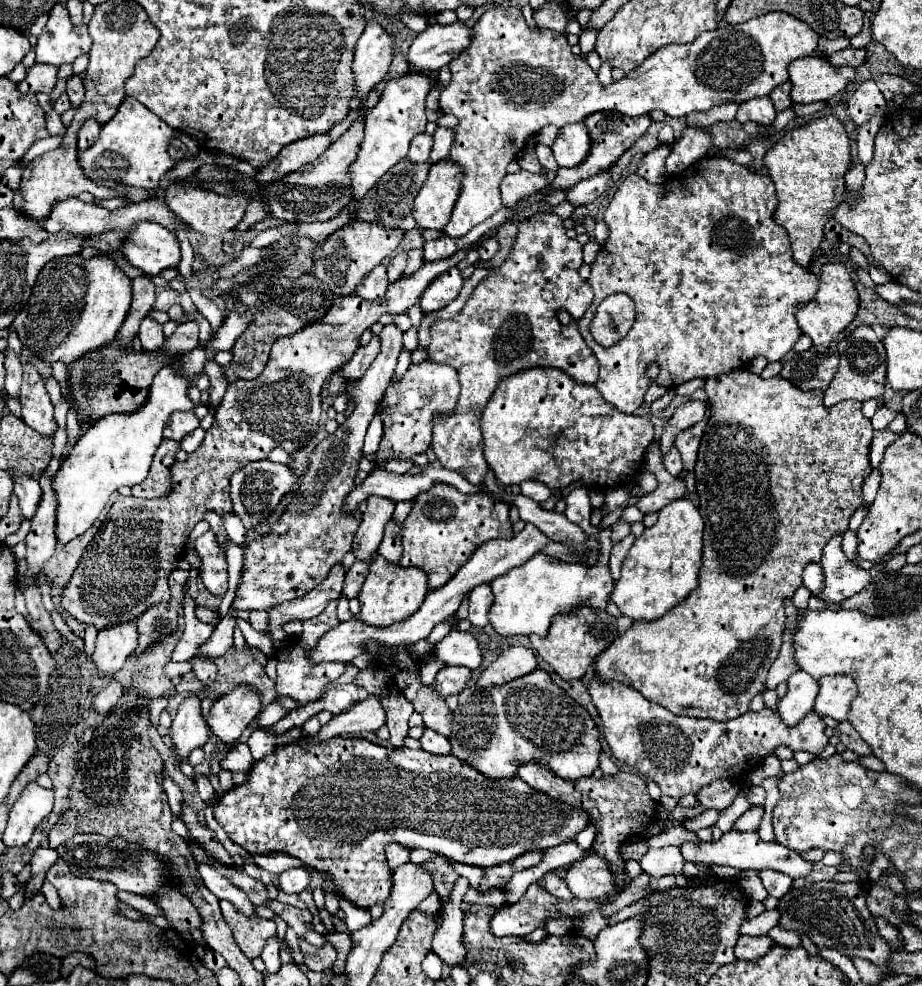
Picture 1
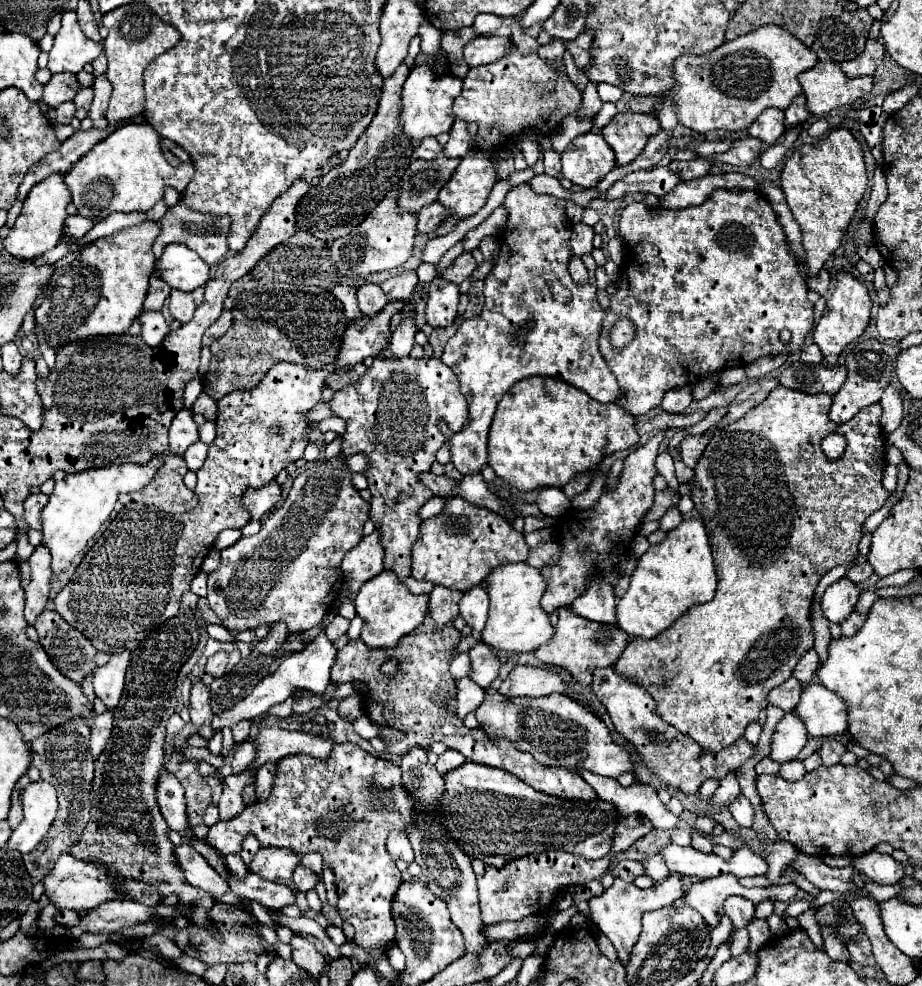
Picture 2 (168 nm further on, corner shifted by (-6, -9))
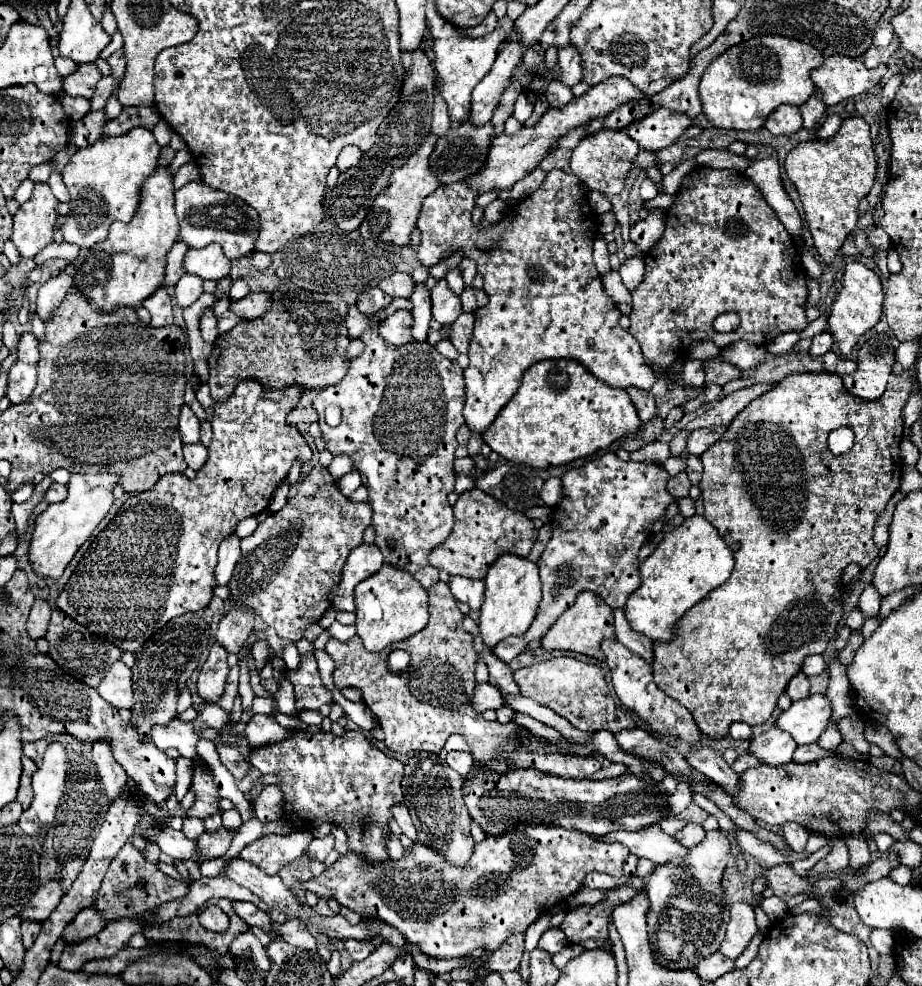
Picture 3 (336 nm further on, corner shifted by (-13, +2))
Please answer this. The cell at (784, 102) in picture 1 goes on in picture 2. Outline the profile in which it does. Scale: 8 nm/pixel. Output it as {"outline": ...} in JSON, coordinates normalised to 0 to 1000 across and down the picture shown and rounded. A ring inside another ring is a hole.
{"outline":[[[868,95],[859,105],[857,110],[852,112],[852,130],[861,130],[861,128],[870,128],[879,122],[879,114],[874,110],[874,99],[872,95]]]}

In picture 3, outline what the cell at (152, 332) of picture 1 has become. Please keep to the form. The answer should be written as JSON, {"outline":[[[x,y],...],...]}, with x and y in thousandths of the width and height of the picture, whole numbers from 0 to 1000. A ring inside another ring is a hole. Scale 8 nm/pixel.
{"outline":[[[177,291],[170,293],[164,301],[159,301],[159,305],[155,305],[155,311],[164,317],[164,330],[166,332],[177,332],[177,330],[188,328],[185,301],[181,299],[181,295]]]}

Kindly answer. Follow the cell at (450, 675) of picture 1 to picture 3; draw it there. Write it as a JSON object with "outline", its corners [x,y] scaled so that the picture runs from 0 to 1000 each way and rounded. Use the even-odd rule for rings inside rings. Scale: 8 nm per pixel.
{"outline":[[[517,693],[513,701],[511,715],[515,721],[526,721],[526,719],[541,719],[546,715],[546,709],[541,707],[541,701],[533,693]]]}

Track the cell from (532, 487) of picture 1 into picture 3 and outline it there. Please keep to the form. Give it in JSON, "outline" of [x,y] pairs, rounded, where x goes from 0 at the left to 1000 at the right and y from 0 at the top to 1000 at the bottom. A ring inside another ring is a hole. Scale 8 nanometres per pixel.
{"outline":[[[598,484],[591,488],[587,496],[587,506],[591,512],[602,514],[611,506],[611,488],[606,484]]]}

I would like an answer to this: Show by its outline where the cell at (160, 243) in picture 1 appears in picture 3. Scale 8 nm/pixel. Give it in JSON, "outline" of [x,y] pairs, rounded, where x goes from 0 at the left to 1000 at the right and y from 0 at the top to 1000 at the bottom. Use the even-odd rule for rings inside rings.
{"outline":[[[233,246],[218,253],[205,253],[201,259],[201,275],[218,283],[242,283],[248,279],[248,273],[251,265]]]}

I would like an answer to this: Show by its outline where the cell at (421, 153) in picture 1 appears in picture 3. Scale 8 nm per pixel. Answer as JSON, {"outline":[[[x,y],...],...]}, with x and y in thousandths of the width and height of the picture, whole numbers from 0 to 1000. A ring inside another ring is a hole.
{"outline":[[[476,96],[472,98],[472,109],[470,109],[470,127],[467,127],[467,135],[474,137],[476,141],[483,139],[483,135],[487,133],[487,119],[485,119],[485,109],[480,106],[480,102],[476,102]]]}

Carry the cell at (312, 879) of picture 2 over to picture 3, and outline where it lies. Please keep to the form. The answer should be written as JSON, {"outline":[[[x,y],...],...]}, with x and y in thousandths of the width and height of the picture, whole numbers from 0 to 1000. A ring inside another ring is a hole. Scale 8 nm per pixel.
{"outline":[[[355,847],[350,851],[339,851],[333,861],[333,869],[335,873],[352,873],[359,861],[361,861],[361,847]]]}

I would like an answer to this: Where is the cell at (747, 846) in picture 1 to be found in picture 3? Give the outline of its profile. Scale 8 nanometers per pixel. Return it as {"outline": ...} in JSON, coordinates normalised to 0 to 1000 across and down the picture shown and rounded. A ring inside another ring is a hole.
{"outline":[[[704,837],[689,845],[676,845],[676,843],[663,845],[663,849],[654,849],[652,853],[676,855],[682,859],[687,867],[706,871],[713,877],[721,877],[730,871],[745,871],[749,863],[747,859],[736,855],[732,849],[723,847],[715,837]]]}

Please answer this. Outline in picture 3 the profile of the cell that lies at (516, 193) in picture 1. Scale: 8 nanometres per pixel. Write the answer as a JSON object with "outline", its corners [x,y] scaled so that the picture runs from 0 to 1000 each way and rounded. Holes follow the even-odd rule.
{"outline":[[[600,171],[589,188],[576,196],[565,206],[556,208],[552,216],[539,228],[522,228],[520,232],[511,226],[511,214],[515,210],[517,196],[511,196],[502,184],[489,188],[476,188],[472,196],[467,196],[457,210],[452,230],[457,234],[457,251],[454,263],[459,269],[472,269],[478,261],[489,255],[502,255],[502,261],[513,261],[520,277],[526,283],[526,297],[530,299],[530,307],[524,313],[517,313],[517,328],[513,334],[513,342],[509,346],[509,372],[504,374],[504,429],[513,439],[526,439],[526,435],[537,427],[548,409],[559,401],[565,390],[565,380],[578,368],[589,364],[621,364],[632,368],[650,386],[669,392],[682,395],[691,392],[695,397],[704,397],[710,388],[710,378],[697,366],[693,358],[693,348],[671,332],[671,313],[665,303],[656,297],[650,277],[643,269],[643,242],[650,230],[650,222],[639,210],[637,196],[628,192],[628,184],[624,177],[613,175],[608,171]]]}

